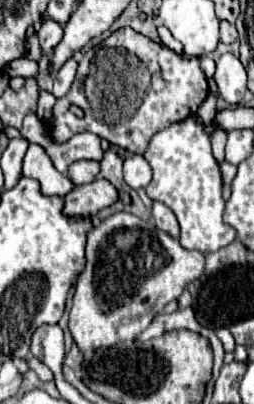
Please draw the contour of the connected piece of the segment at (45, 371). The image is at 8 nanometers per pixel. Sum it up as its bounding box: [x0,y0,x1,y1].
[26,354,54,380]

